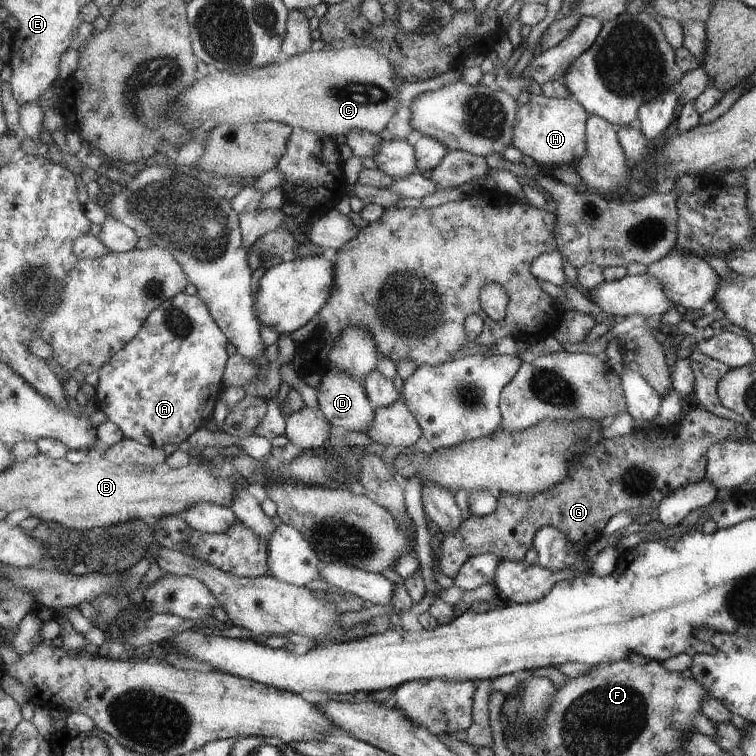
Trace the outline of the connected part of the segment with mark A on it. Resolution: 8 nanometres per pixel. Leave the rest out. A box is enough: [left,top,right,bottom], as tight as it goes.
[93,292,229,449]

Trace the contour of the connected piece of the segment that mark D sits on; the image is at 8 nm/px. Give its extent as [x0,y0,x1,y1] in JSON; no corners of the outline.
[317,364,376,433]

